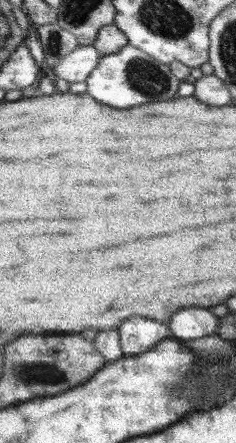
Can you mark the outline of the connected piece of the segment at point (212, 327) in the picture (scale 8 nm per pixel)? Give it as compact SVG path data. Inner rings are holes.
M188 307L188 309L180 309L178 313L174 313L168 325L170 331L173 331L174 338L186 341L216 334L218 320L217 315L208 309Z

